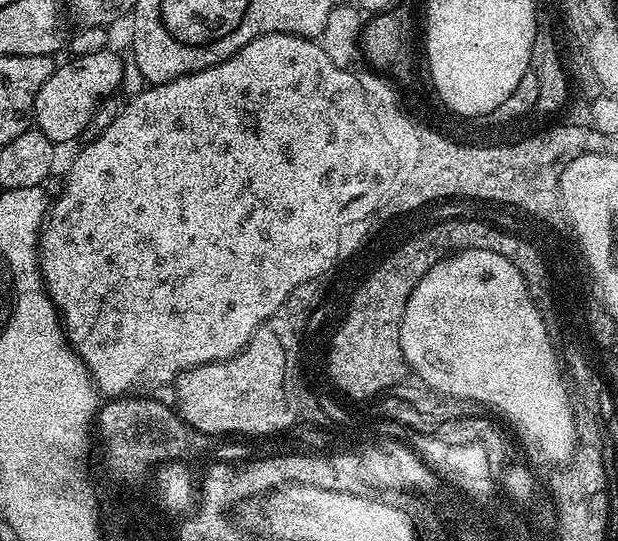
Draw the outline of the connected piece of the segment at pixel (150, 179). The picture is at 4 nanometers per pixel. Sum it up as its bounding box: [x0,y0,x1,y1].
[39,32,391,398]

